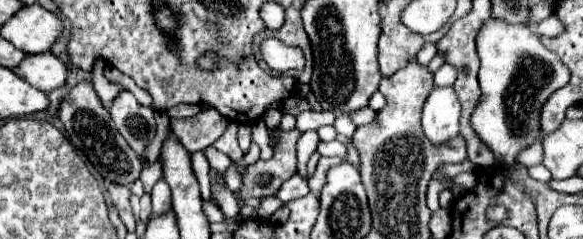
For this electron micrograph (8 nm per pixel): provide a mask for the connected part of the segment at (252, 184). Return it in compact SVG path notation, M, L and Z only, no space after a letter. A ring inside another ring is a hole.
M293 129L279 137L275 145L275 153L269 161L257 161L243 175L241 197L269 197L275 195L277 189L295 175L297 171L297 141L301 137L299 129Z

